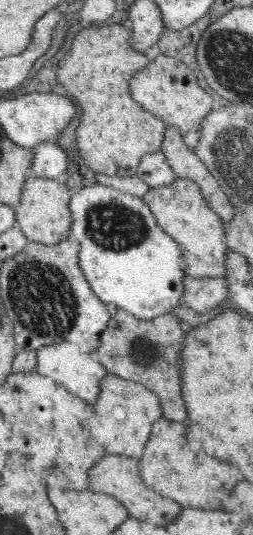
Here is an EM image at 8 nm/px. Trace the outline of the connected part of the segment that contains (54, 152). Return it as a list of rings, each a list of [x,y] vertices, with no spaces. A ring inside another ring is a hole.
[[[43,142],[33,148],[33,160],[30,168],[32,176],[54,179],[55,176],[65,174],[67,166],[69,166],[67,154],[56,142]]]

